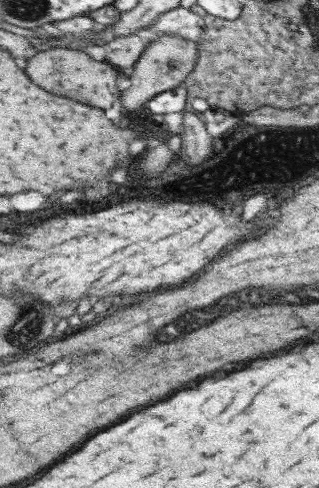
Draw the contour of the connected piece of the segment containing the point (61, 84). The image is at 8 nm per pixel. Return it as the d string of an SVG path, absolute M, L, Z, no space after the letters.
M54 48L40 52L32 60L28 60L26 72L38 86L44 90L50 90L54 94L62 94L66 98L74 98L78 102L86 102L88 106L98 106L102 110L110 110L116 100L120 100L122 92L118 88L118 76L120 72L108 62L96 62L92 56L80 50L71 48Z

